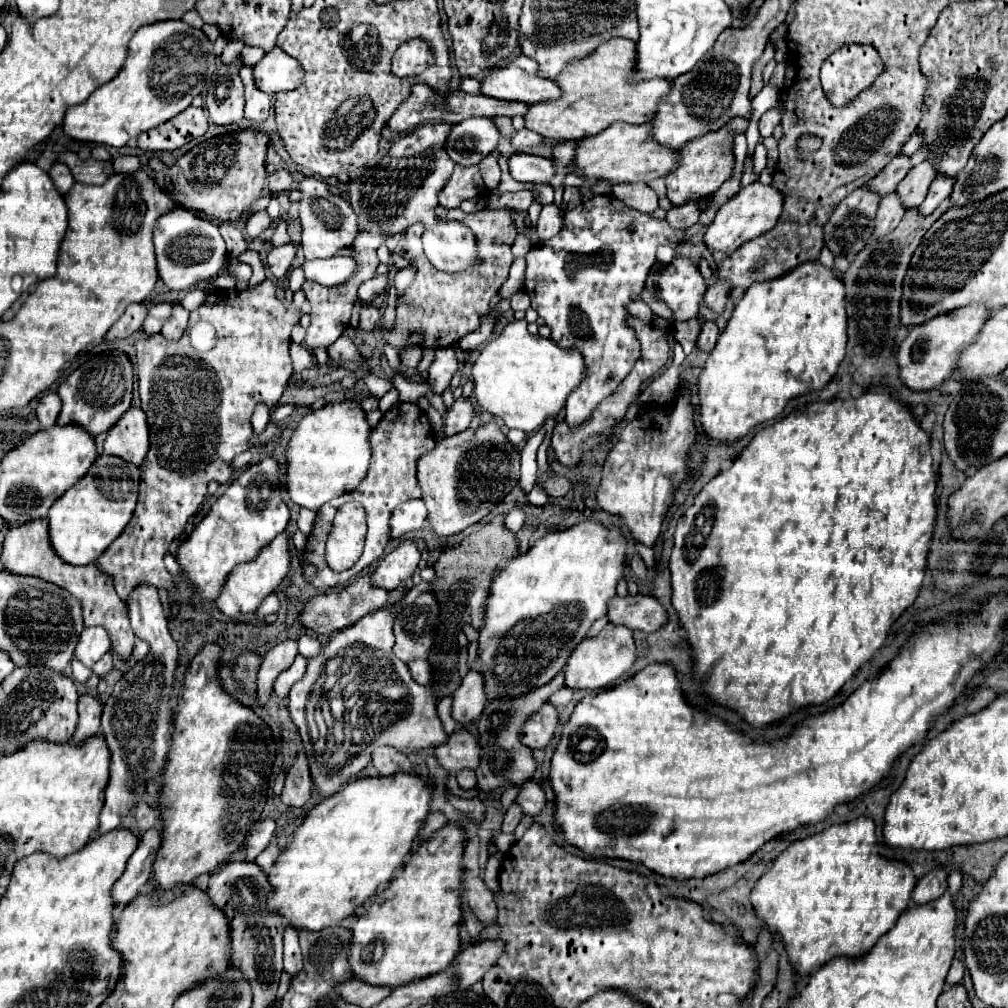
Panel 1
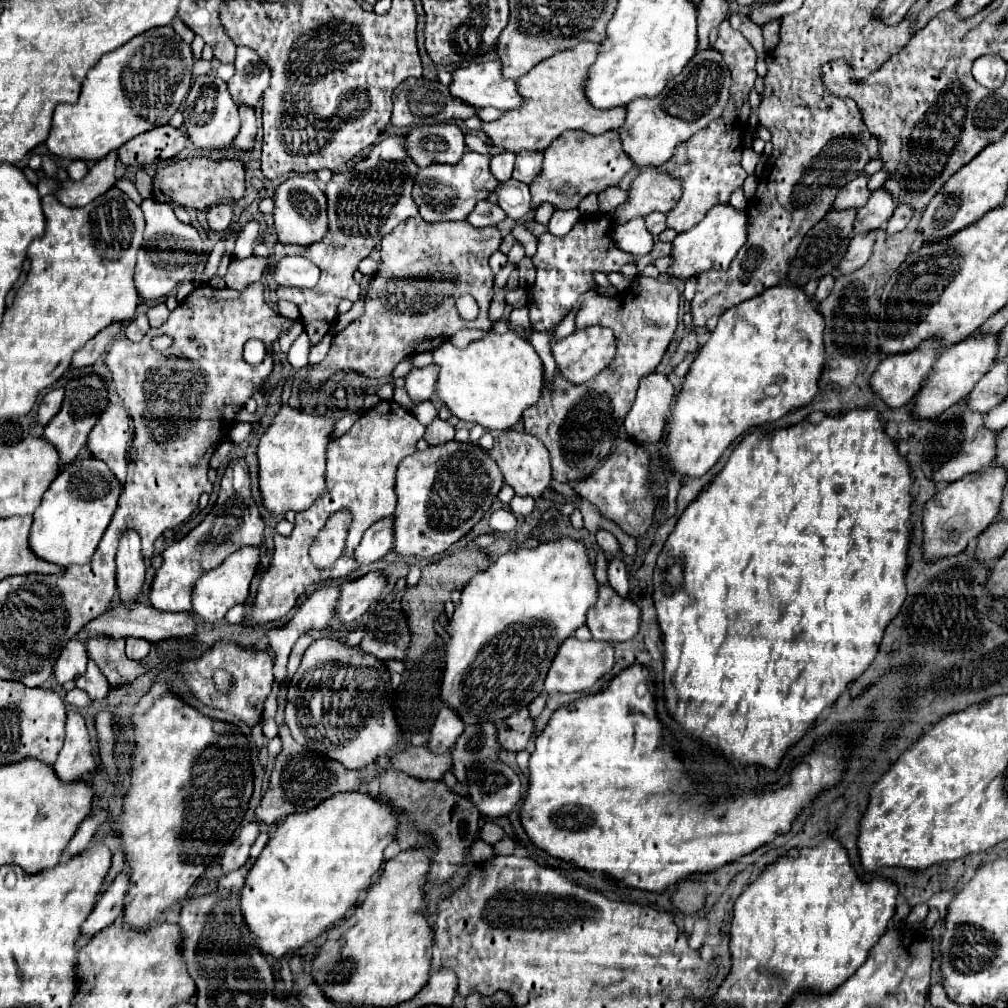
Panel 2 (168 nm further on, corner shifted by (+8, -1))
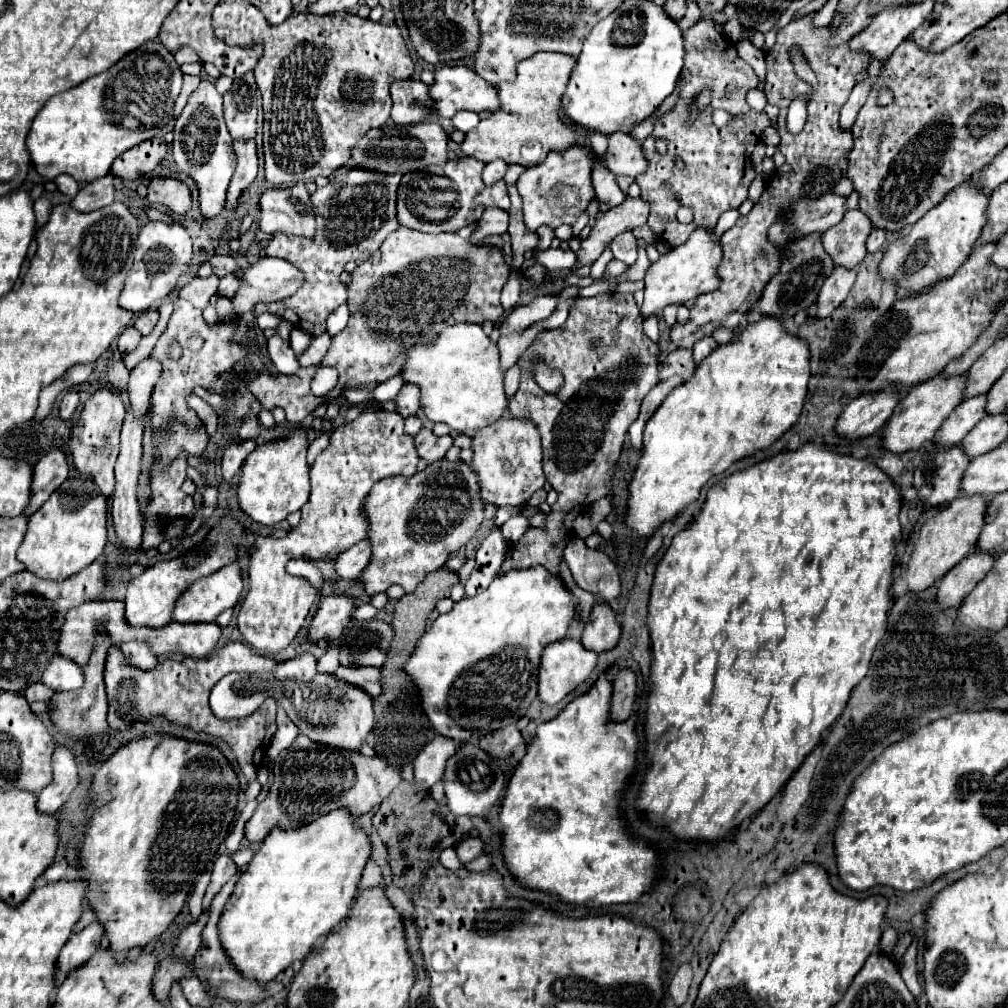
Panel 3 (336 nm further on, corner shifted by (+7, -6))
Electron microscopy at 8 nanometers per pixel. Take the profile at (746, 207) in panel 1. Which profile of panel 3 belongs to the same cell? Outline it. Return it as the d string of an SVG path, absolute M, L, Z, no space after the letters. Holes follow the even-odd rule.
M695 230L685 244L663 254L645 274L645 300L641 306L641 318L657 316L669 304L683 304L699 294L705 294L707 290L713 290L719 284L715 268L719 266L721 256L721 242L713 242L709 230Z

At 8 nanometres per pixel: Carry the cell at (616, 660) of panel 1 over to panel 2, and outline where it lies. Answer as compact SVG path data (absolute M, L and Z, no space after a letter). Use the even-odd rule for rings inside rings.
M570 637L564 641L562 649L558 649L558 657L554 657L554 665L550 667L550 673L544 683L544 691L548 693L574 693L574 691L586 691L594 687L594 683L606 675L614 667L614 647L608 641L578 641L576 637Z

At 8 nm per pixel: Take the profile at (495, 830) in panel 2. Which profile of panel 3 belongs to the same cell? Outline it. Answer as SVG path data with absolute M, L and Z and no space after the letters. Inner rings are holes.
M465 838L455 846L455 852L457 852L457 858L461 864L477 858L481 854L481 850L483 850L483 844L479 838Z

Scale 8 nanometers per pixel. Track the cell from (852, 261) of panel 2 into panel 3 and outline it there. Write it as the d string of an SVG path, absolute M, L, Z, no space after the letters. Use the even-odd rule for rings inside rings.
M833 270L833 274L823 282L819 296L817 296L817 316L819 320L833 314L837 306L843 304L847 298L857 272L855 270Z

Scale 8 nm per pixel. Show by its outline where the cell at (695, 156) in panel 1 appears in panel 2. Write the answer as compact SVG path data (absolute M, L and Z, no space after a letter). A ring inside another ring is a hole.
M650 165L632 181L628 195L630 201L616 207L616 223L626 223L640 215L646 217L654 211L668 213L682 197L682 179Z

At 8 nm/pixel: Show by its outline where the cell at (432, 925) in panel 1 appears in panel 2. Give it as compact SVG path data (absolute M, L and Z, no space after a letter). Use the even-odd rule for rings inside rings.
M406 849L400 851L394 859L386 861L380 873L380 879L368 889L364 903L358 905L352 917L342 919L342 923L334 925L326 937L326 943L318 949L318 955L312 963L312 973L320 989L326 997L340 1005L368 1005L368 1007L390 1007L402 1003L414 993L418 993L428 977L432 963L432 947L434 947L434 931L424 915L426 895L424 885L428 881L432 861L424 853L424 849Z

